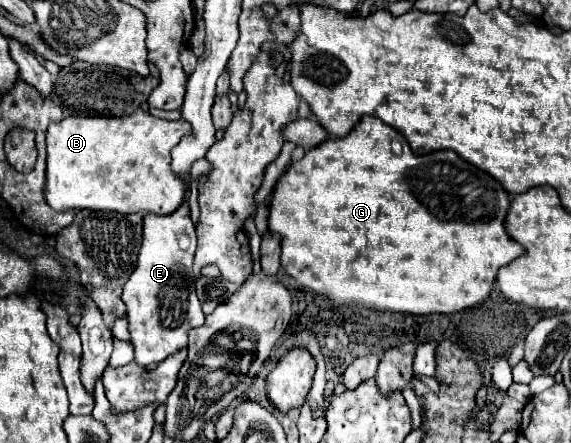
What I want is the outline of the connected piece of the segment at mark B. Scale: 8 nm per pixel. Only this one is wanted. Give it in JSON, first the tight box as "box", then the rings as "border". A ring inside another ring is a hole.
{"box":[47,110,191,216],"border":[[[135,110],[131,116],[71,116],[59,124],[51,124],[47,132],[47,204],[55,210],[107,210],[107,212],[145,212],[167,216],[185,200],[187,184],[171,170],[171,148],[183,136],[191,134],[191,124],[183,118],[161,120],[145,110]]]}

